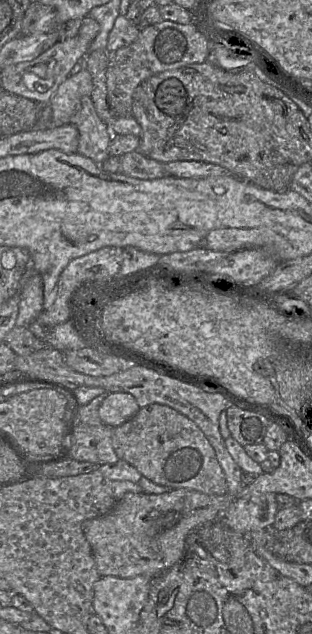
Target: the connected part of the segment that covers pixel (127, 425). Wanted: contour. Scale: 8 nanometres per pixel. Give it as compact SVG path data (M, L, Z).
M153 403L140 408L131 419L112 429L111 443L118 459L128 462L143 477L156 484L172 489L195 490L209 495L227 493L225 474L212 445L193 421L169 406Z

